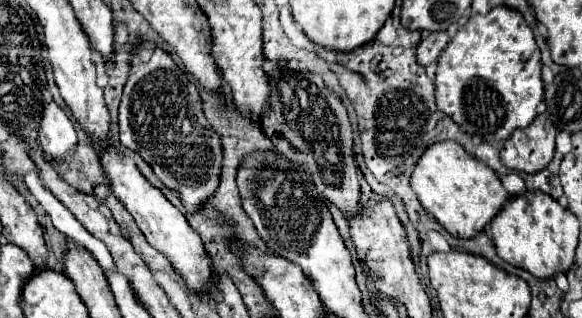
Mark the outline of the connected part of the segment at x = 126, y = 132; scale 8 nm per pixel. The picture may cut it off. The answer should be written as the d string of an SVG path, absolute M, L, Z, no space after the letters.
M157 48L147 64L131 62L119 106L119 142L149 164L165 188L175 188L189 212L201 210L219 188L223 162L219 134L207 124L197 82L163 48Z

